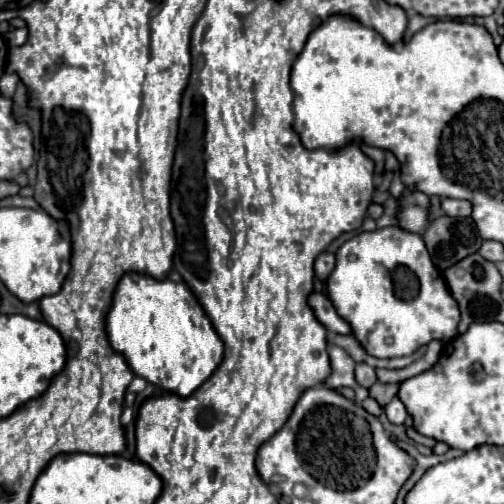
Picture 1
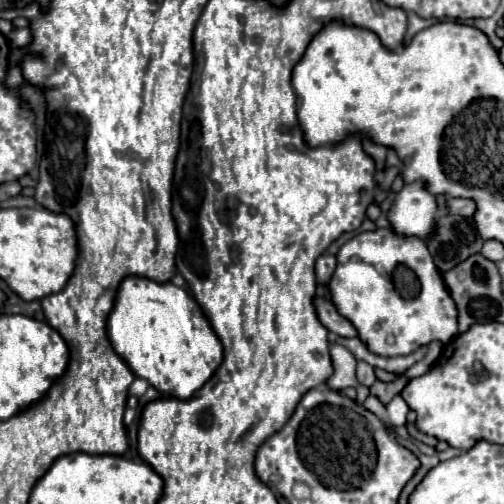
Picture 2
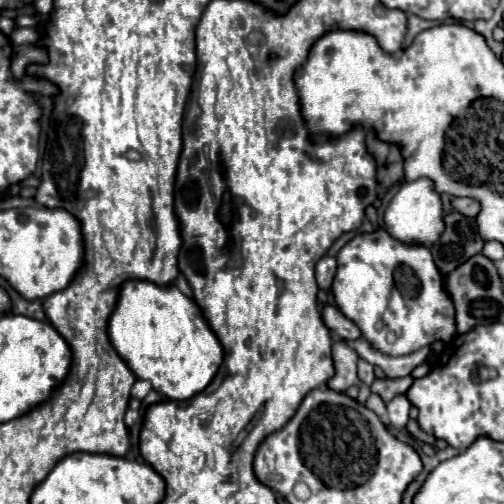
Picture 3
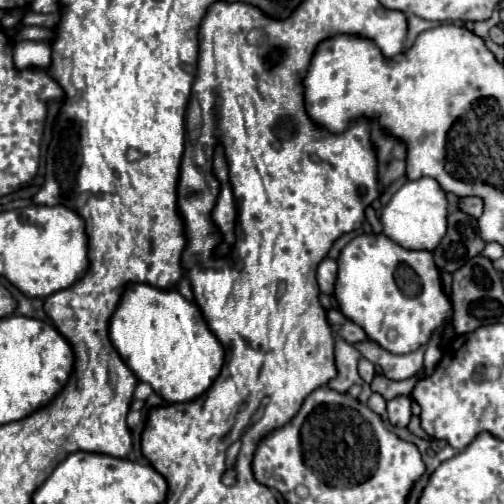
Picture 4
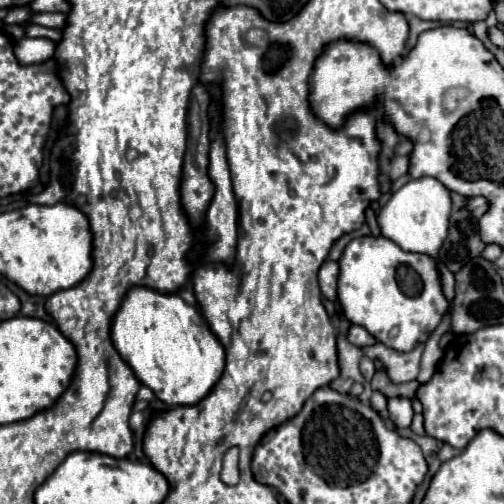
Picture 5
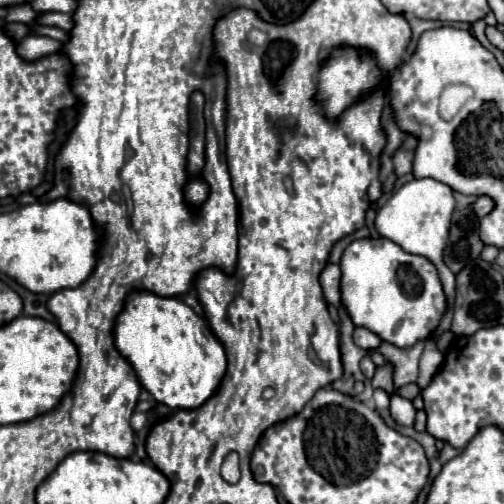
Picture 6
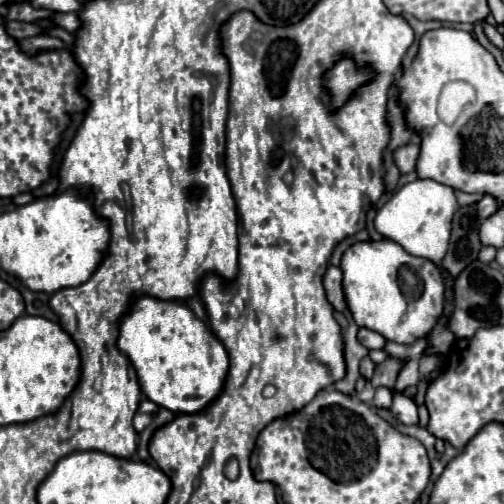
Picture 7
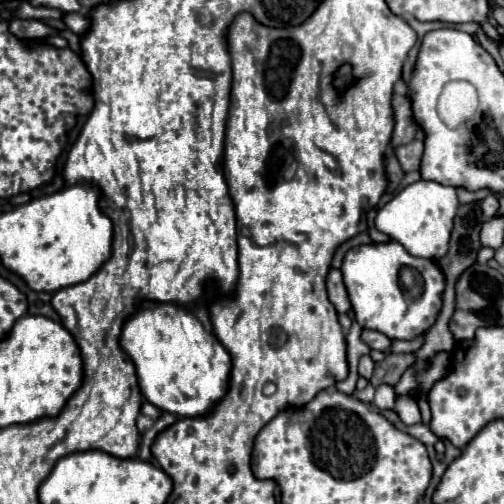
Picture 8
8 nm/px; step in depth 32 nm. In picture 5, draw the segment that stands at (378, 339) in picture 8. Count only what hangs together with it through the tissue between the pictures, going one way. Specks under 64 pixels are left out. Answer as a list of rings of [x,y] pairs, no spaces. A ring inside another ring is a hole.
[[[350,324],[348,330],[346,330],[346,336],[352,344],[356,346],[368,346],[368,344],[374,344],[376,340],[362,328],[362,326],[356,326],[356,324]]]

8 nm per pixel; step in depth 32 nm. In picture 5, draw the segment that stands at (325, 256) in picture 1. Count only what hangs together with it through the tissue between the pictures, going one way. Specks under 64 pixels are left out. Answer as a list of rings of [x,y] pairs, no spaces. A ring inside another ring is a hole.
[[[326,260],[320,266],[318,272],[318,282],[320,282],[320,290],[326,298],[336,300],[336,282],[338,282],[338,264],[332,260]]]

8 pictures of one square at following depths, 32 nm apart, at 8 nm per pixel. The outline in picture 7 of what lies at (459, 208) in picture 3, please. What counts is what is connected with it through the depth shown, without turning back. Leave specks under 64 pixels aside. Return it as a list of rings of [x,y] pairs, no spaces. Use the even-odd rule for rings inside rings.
[[[484,196],[480,202],[476,202],[476,212],[478,212],[480,218],[486,218],[496,210],[496,206],[498,204],[496,204],[496,200],[492,196]]]

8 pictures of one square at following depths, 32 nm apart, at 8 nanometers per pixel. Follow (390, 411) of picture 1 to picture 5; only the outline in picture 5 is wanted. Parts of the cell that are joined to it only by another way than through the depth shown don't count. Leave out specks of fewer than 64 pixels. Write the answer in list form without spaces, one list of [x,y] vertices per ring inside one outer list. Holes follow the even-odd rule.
[[[392,398],[388,400],[388,412],[390,412],[390,420],[398,426],[398,428],[408,428],[412,422],[412,404],[408,398]]]

